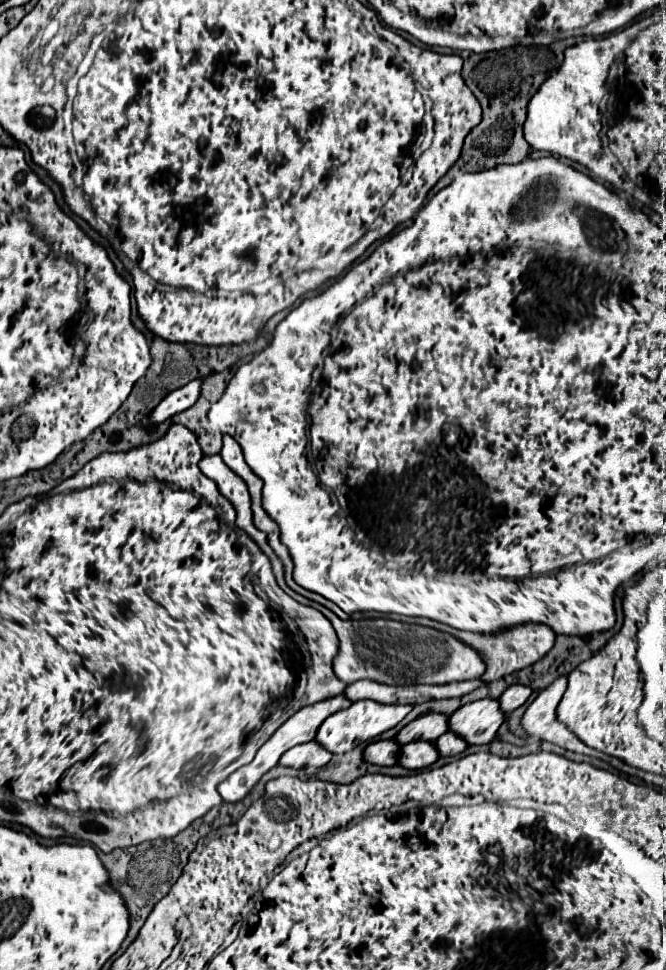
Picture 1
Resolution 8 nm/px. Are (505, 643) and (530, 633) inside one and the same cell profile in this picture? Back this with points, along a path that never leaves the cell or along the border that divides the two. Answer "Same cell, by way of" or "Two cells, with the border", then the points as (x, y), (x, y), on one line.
Same cell, by way of (521, 644)

